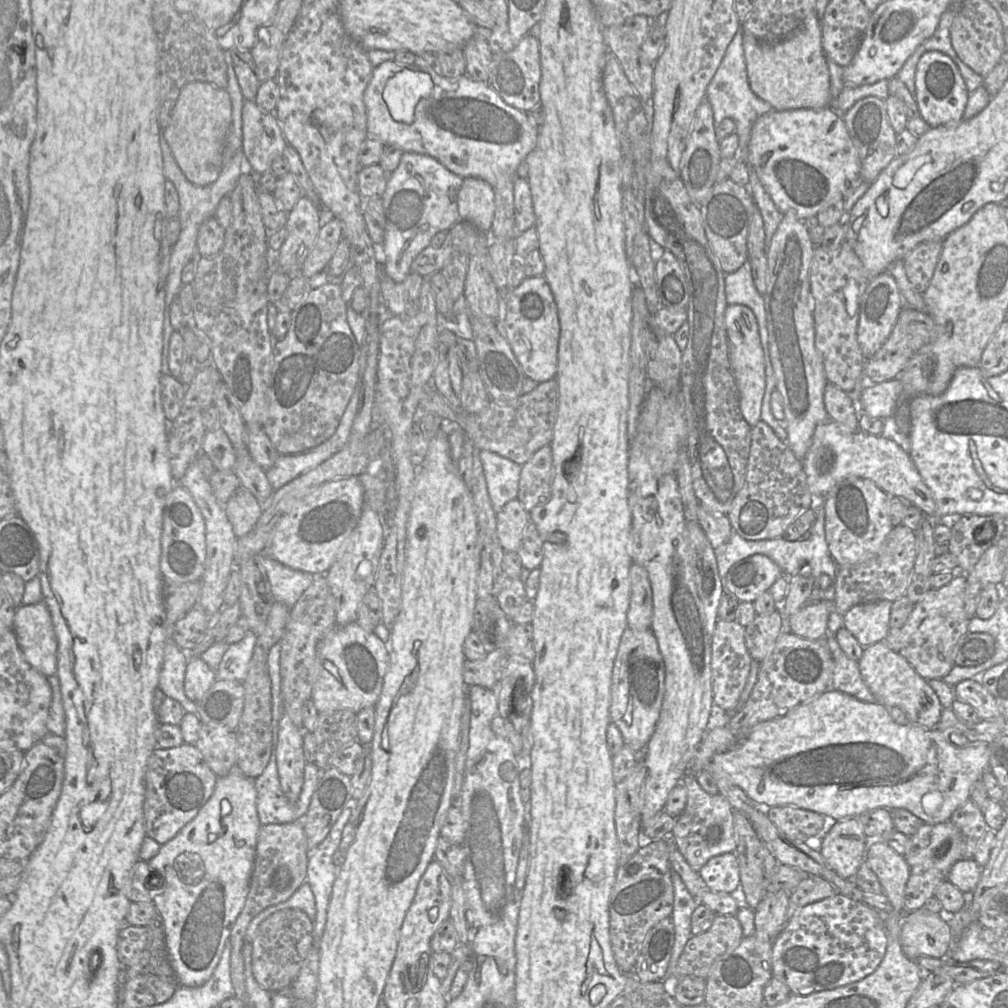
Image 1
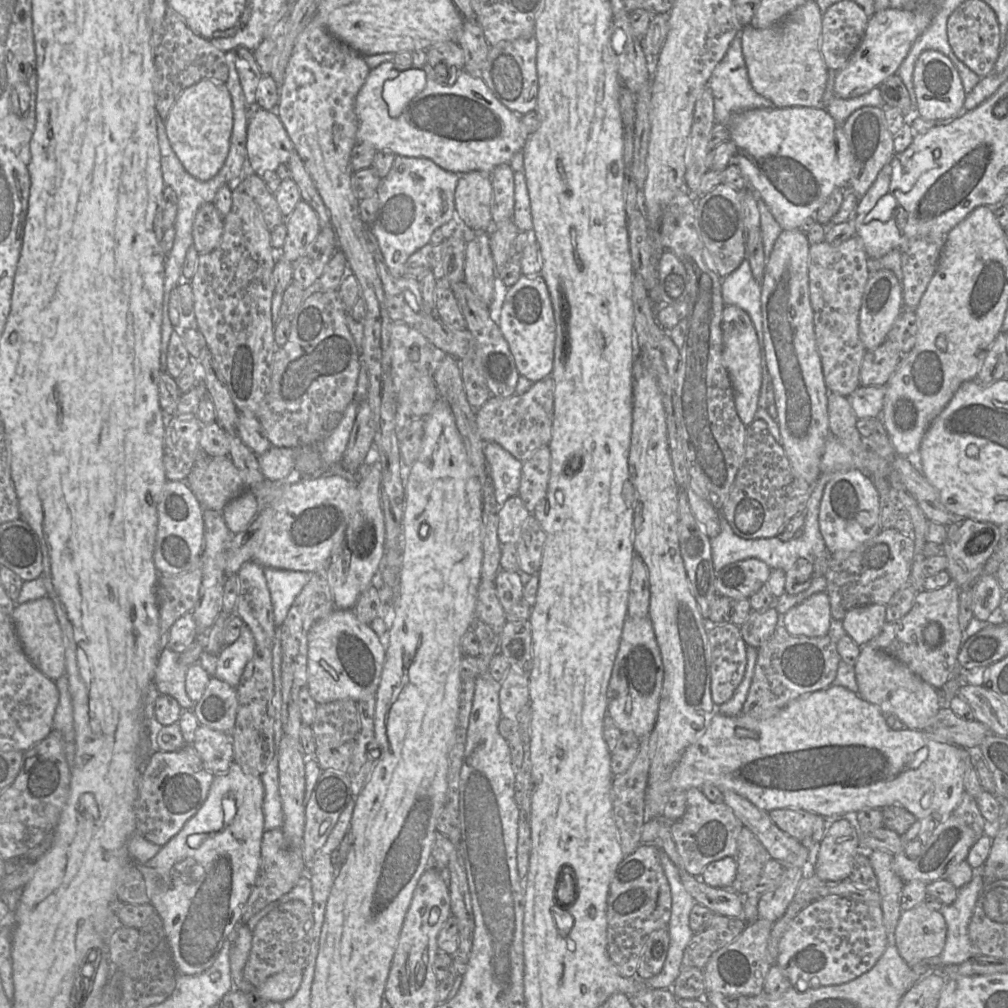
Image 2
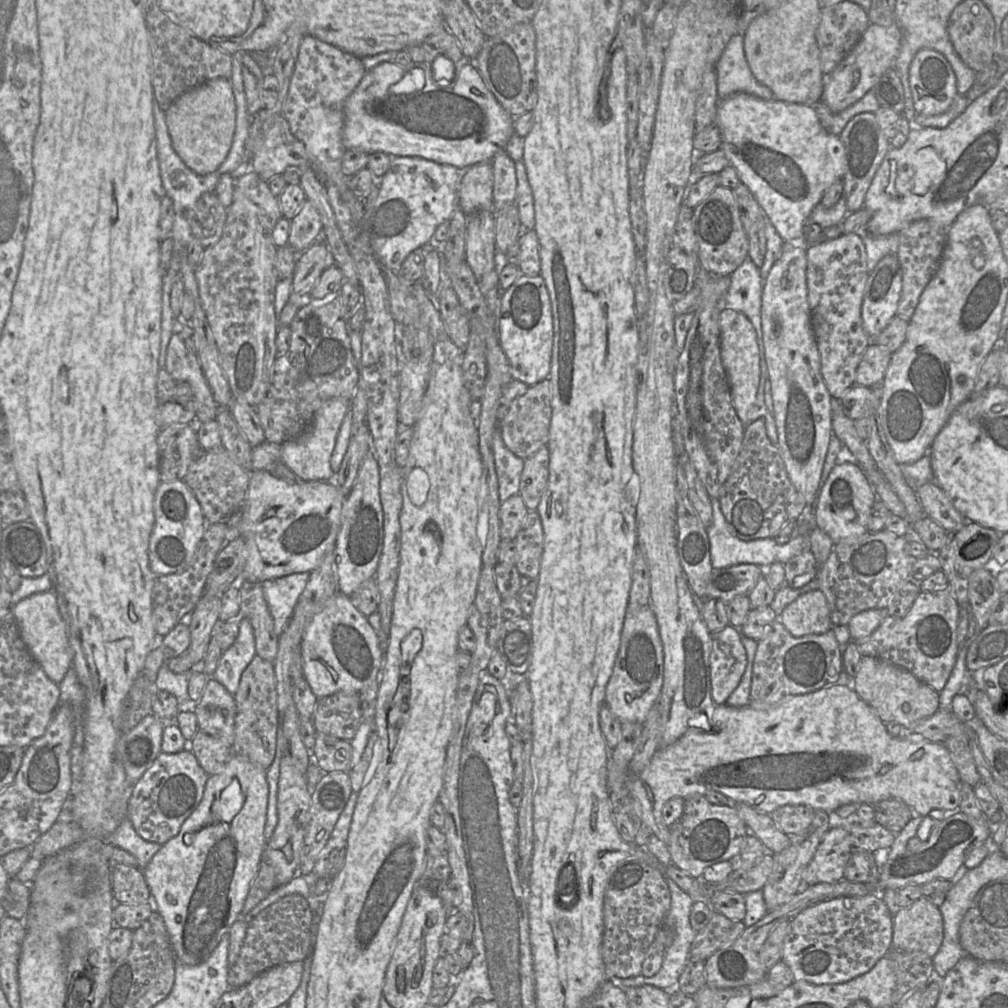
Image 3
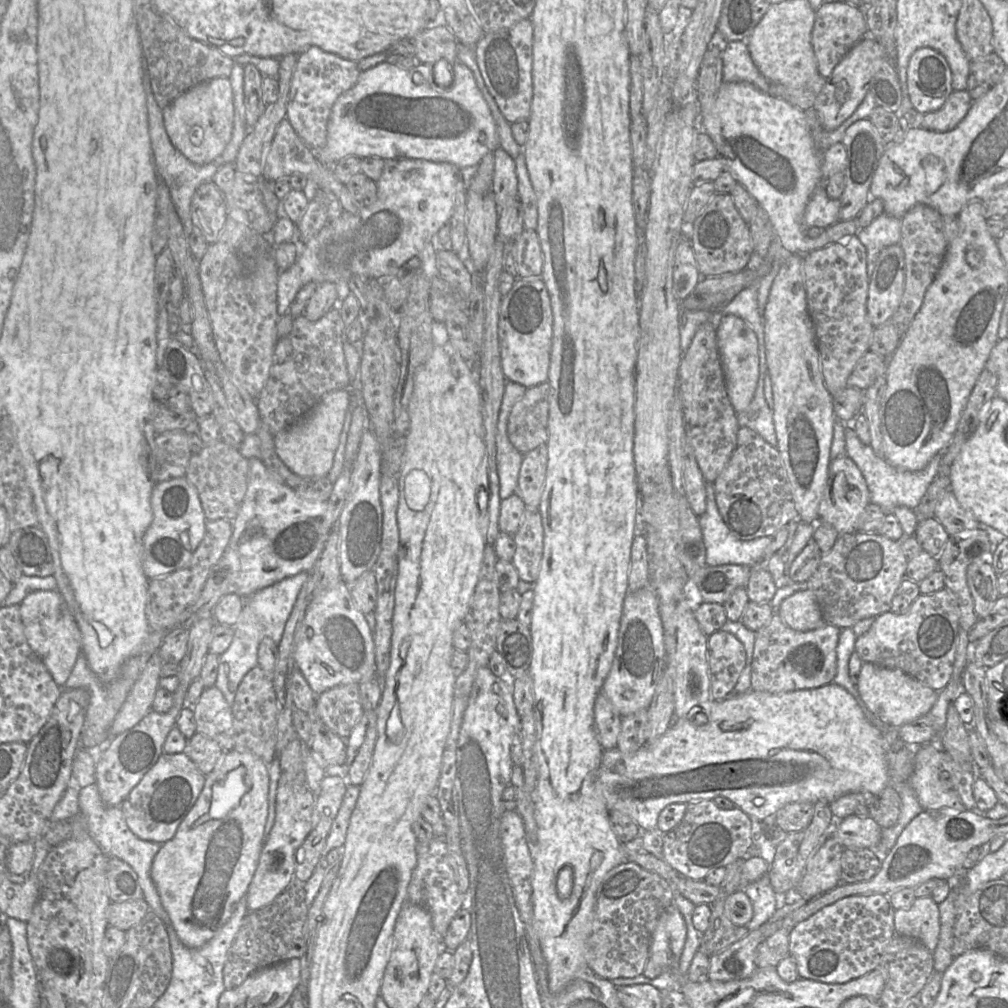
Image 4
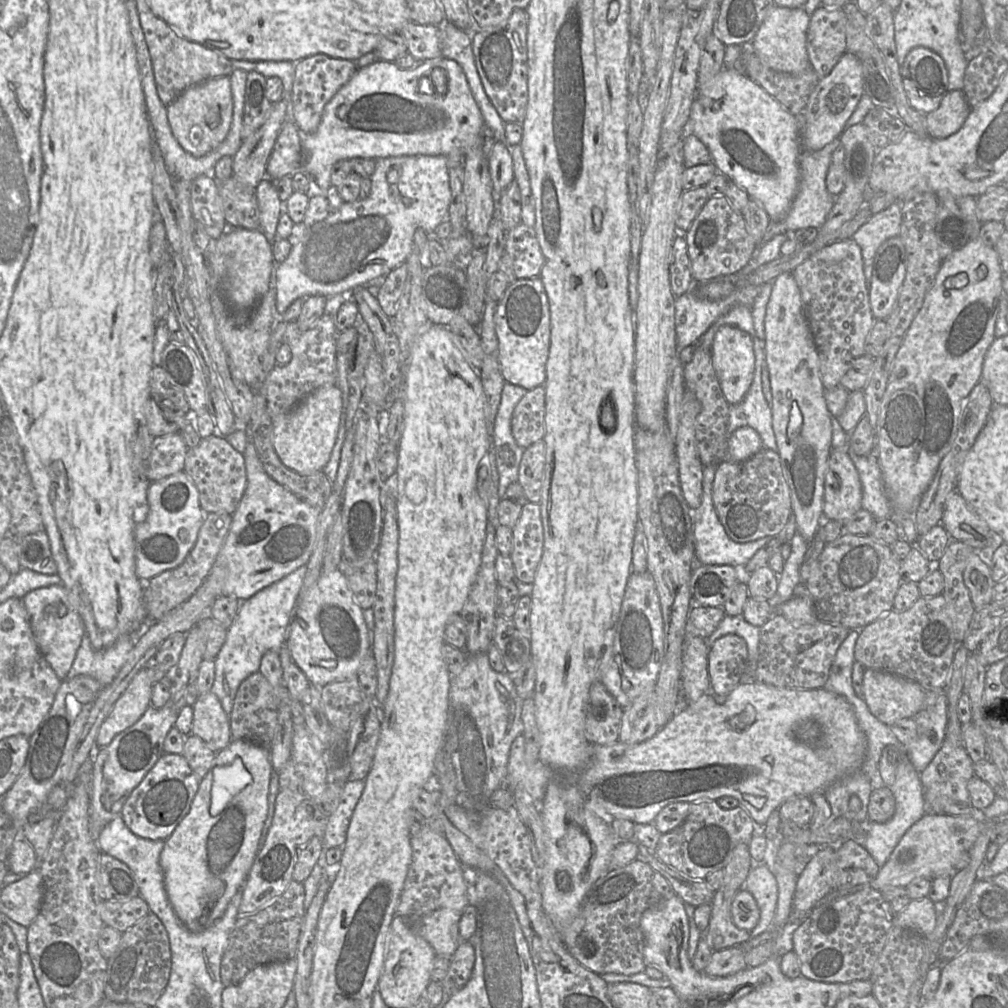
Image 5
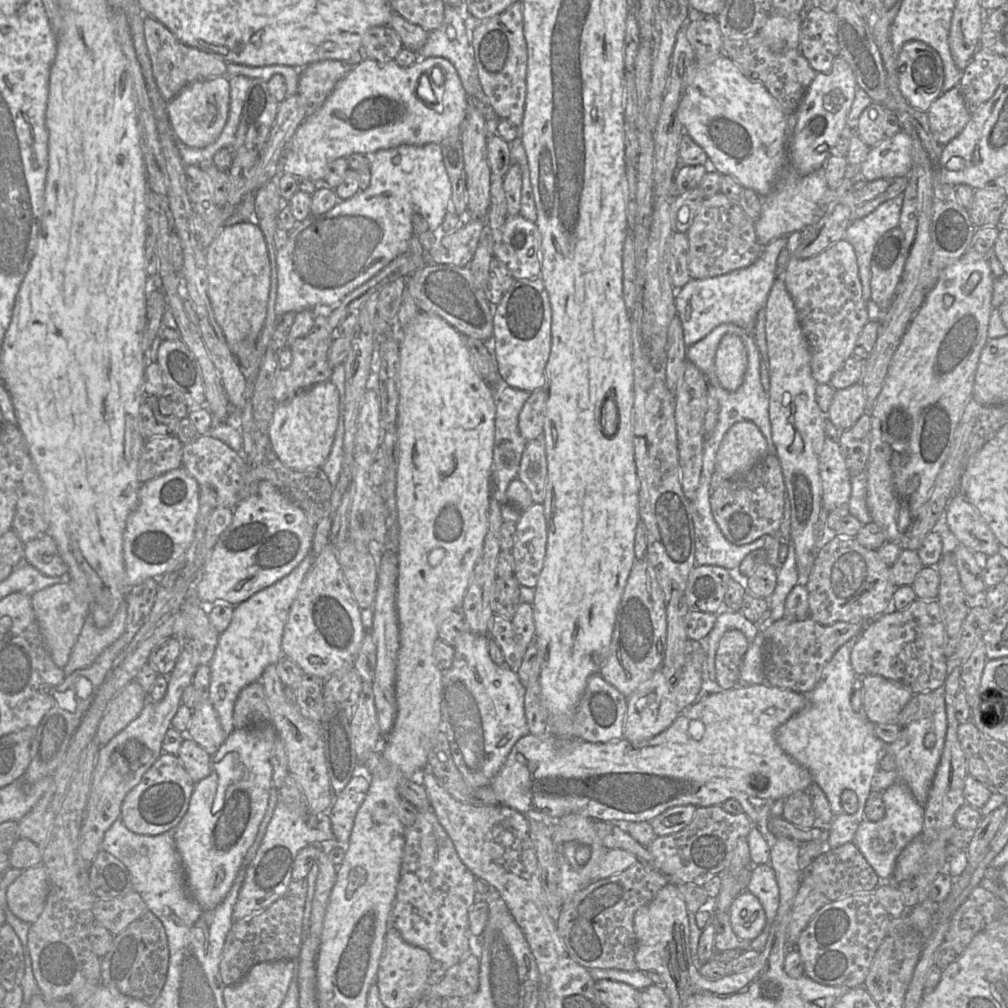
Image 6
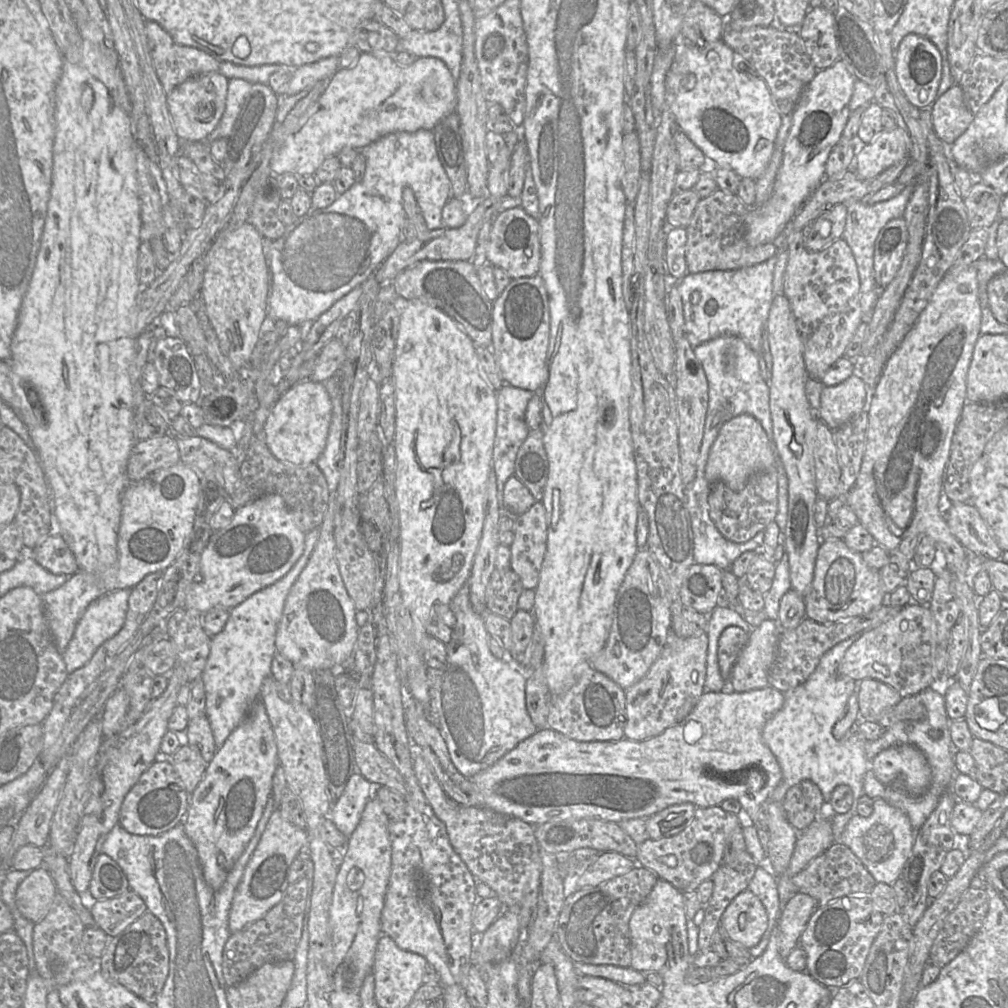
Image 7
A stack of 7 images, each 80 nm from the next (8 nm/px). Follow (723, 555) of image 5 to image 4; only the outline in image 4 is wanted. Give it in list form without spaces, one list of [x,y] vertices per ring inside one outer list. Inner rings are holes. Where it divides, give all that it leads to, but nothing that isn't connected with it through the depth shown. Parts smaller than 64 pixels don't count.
[[[706,482],[706,502],[706,510],[701,516],[699,516],[698,520],[706,547],[707,565],[717,566],[724,564],[738,564],[753,567],[765,567],[767,559],[764,559],[764,552],[766,547],[772,542],[772,537],[740,540],[733,536],[718,510],[714,482]]]

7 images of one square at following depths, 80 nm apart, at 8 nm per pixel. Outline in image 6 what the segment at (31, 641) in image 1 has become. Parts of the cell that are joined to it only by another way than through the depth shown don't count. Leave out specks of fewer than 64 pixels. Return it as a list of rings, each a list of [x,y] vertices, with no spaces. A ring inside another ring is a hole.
[[[71,583],[55,584],[30,595],[40,632],[53,662],[63,669],[70,658],[81,629],[89,615],[89,606],[72,589]]]

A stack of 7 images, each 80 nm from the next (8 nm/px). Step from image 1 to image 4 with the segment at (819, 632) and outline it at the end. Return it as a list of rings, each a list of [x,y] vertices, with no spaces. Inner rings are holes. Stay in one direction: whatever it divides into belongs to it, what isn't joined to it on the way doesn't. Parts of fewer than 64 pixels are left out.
[[[809,589],[797,591],[784,599],[777,613],[787,626],[796,631],[813,630],[826,624],[817,597]]]

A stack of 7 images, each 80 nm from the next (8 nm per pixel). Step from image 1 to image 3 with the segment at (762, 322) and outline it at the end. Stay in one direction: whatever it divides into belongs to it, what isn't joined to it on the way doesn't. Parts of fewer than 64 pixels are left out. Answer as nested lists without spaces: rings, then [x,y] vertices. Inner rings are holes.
[[[750,257],[730,275],[730,286],[722,299],[722,308],[743,313],[754,326],[757,342],[763,340],[761,325],[761,276]]]

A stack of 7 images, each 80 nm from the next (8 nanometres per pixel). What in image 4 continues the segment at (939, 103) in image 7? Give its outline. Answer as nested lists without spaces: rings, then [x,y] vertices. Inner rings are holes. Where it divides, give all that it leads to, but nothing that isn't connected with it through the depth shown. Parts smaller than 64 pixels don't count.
[[[953,90],[940,109],[918,115],[918,124],[936,132],[950,131],[963,120],[972,102],[967,90]]]

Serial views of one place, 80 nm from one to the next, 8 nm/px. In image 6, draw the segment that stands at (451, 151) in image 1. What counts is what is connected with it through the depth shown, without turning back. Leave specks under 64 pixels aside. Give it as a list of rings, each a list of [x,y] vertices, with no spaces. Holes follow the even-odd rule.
[[[428,57],[419,58],[417,62],[407,68],[400,67],[395,60],[377,61],[375,59],[364,58],[360,64],[353,67],[335,86],[331,94],[328,96],[324,104],[319,110],[317,110],[313,115],[306,117],[304,121],[299,125],[295,131],[293,137],[291,138],[289,144],[285,149],[285,155],[280,161],[280,173],[289,173],[293,176],[301,176],[307,178],[311,181],[321,181],[324,180],[326,175],[326,170],[328,164],[337,158],[346,158],[353,153],[363,154],[365,156],[371,156],[379,150],[390,149],[398,147],[400,145],[416,145],[422,146],[428,143],[440,144],[449,134],[460,133],[461,125],[465,119],[467,108],[469,105],[469,97],[466,94],[459,75],[453,66],[453,64],[442,57]],[[422,75],[428,75],[429,84],[431,85],[434,96],[433,100],[425,101],[419,98],[416,94],[416,89],[419,84],[420,77]],[[443,76],[443,84],[438,85],[434,79],[441,78]]]

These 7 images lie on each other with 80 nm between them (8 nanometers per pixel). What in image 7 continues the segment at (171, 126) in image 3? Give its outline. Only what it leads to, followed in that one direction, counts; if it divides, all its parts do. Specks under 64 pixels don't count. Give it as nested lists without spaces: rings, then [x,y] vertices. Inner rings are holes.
[[[219,72],[192,77],[167,95],[169,113],[182,142],[205,141],[219,124],[226,107],[228,82]]]

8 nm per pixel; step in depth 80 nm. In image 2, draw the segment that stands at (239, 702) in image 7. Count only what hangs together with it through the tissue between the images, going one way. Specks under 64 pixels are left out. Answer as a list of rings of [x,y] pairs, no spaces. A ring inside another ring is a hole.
[[[264,567],[264,574],[271,597],[274,622],[279,627],[284,622],[295,598],[311,579],[312,574],[272,567]],[[244,623],[239,638],[230,645],[224,645],[220,651],[214,676],[237,688],[244,668],[254,654],[255,647],[254,636]]]

